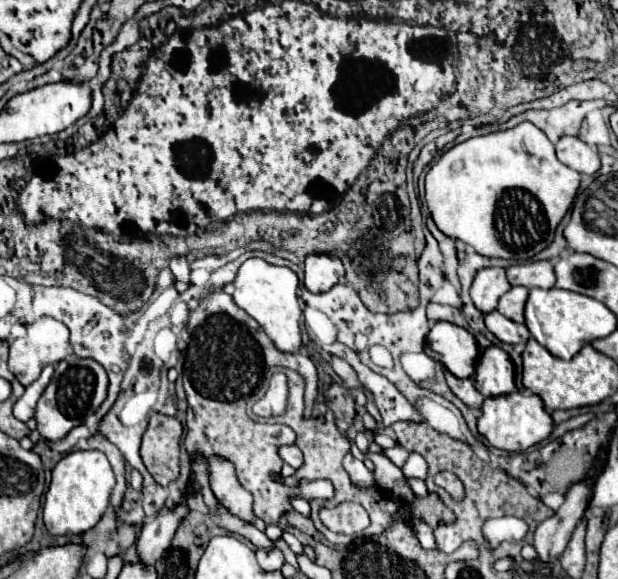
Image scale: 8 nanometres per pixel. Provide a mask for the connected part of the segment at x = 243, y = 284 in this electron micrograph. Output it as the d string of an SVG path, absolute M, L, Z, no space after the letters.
M249 258L241 264L233 286L235 286L233 290L235 304L259 322L259 326L273 340L277 350L291 352L291 354L299 352L301 348L301 328L299 328L301 300L297 296L297 286L299 286L297 276L289 268L267 264L261 258Z

